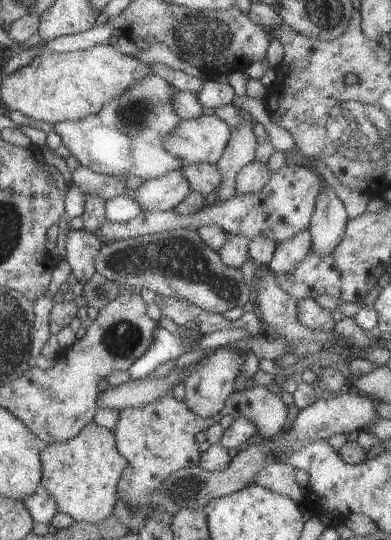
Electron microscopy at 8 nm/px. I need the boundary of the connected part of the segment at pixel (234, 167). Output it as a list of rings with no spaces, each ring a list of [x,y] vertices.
[[[240,106],[236,108],[242,120],[239,126],[229,128],[227,148],[215,165],[221,177],[215,204],[224,203],[237,194],[235,183],[238,172],[255,160],[257,139],[253,132],[253,123],[256,121]]]

